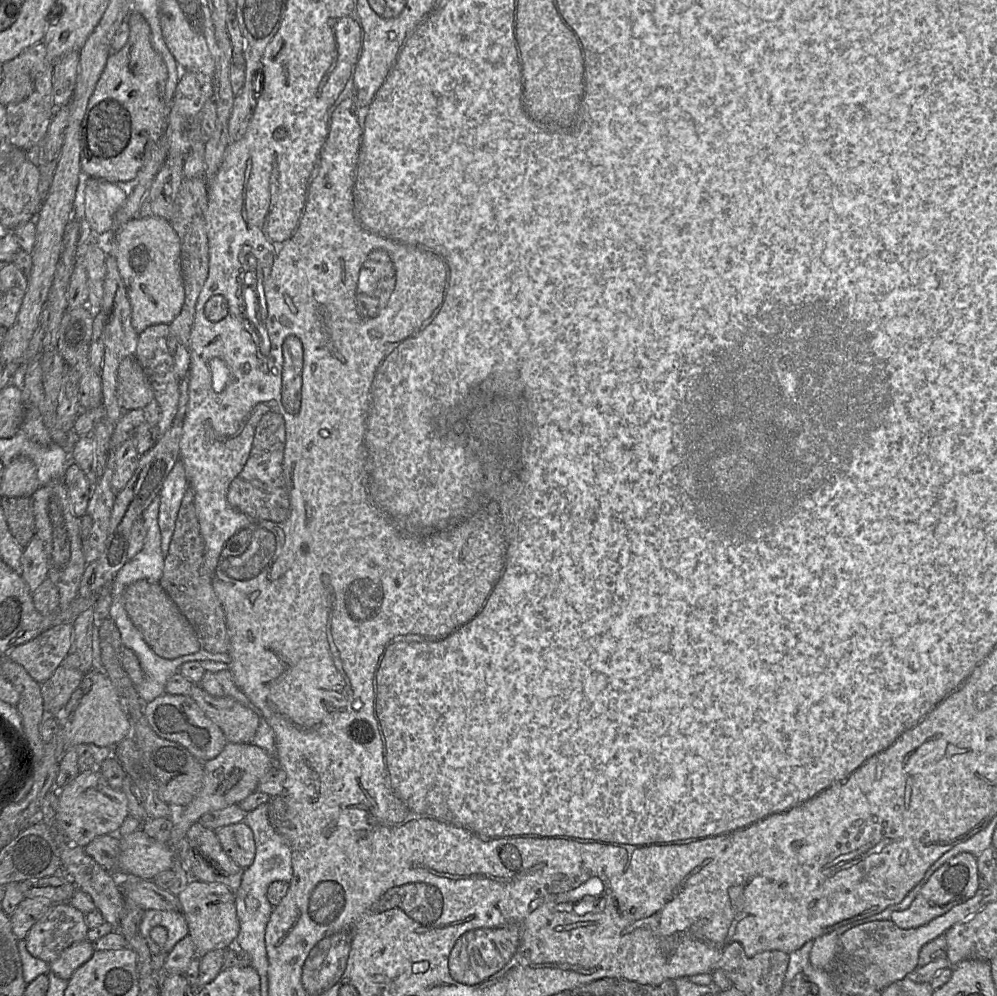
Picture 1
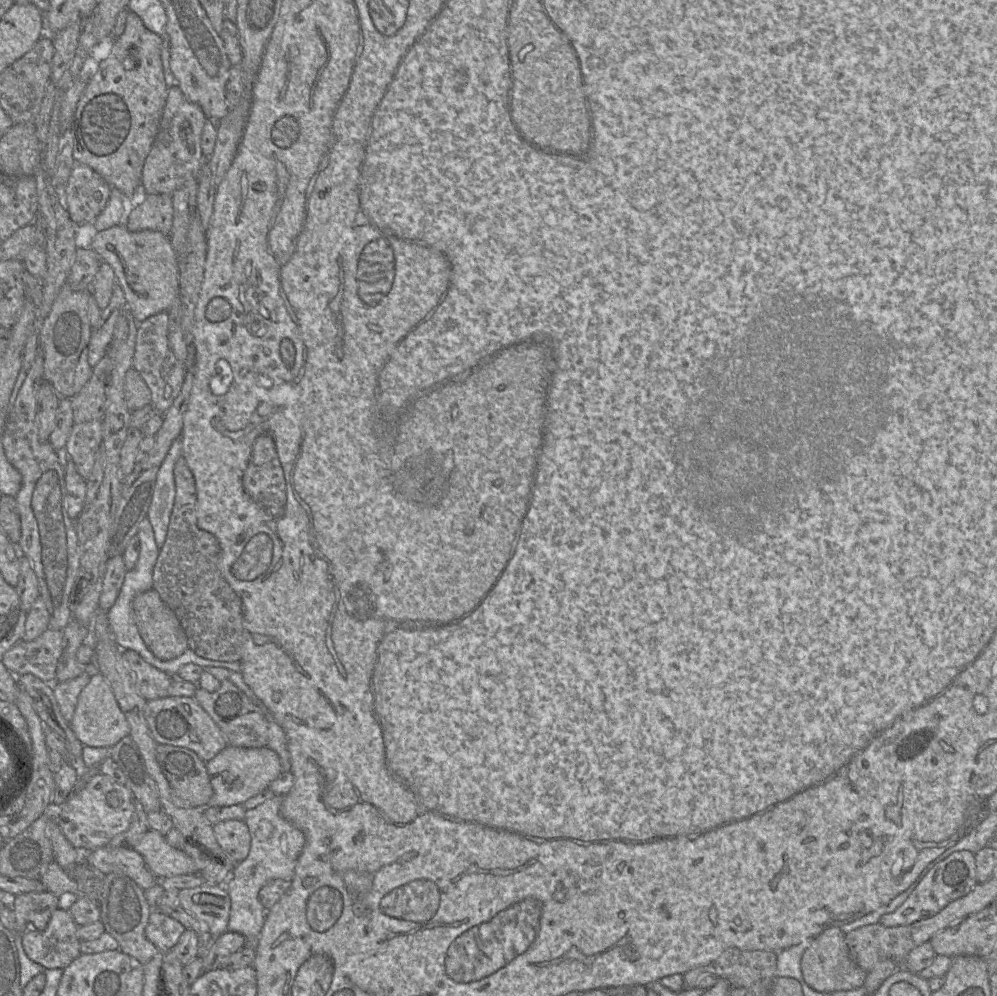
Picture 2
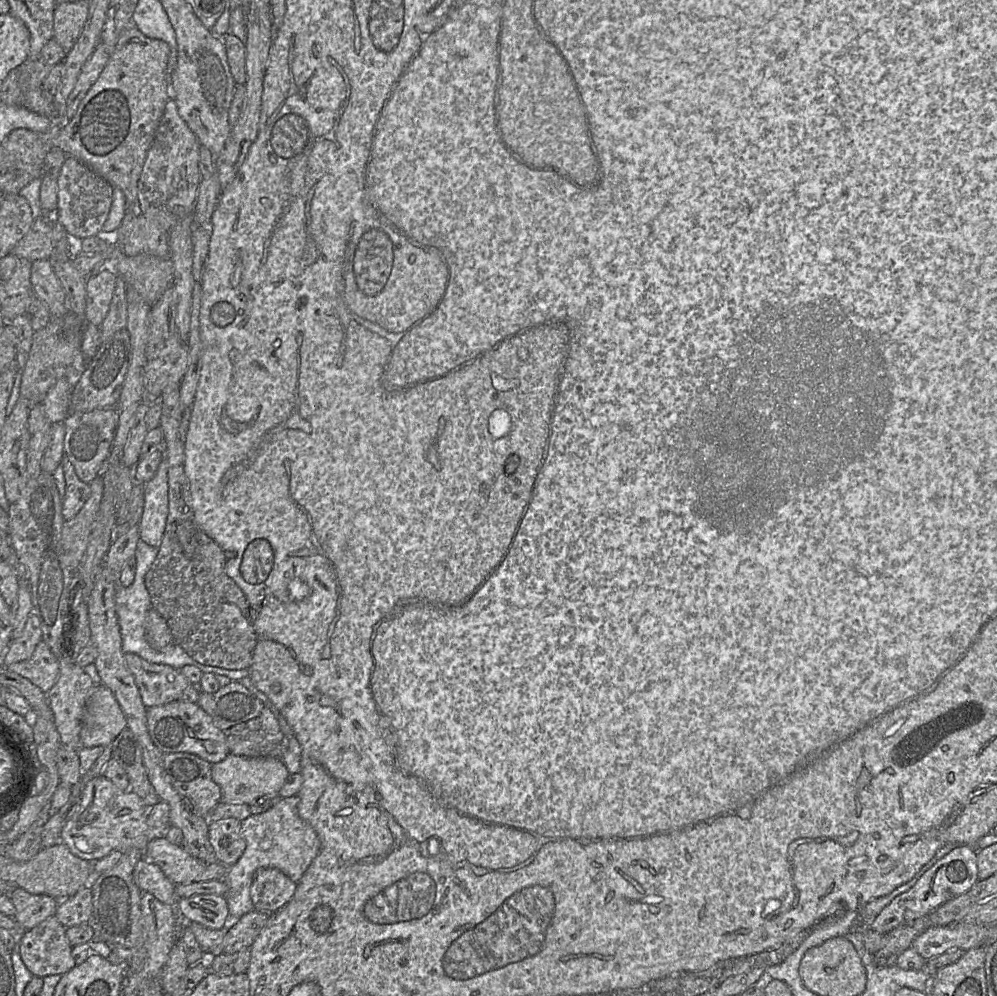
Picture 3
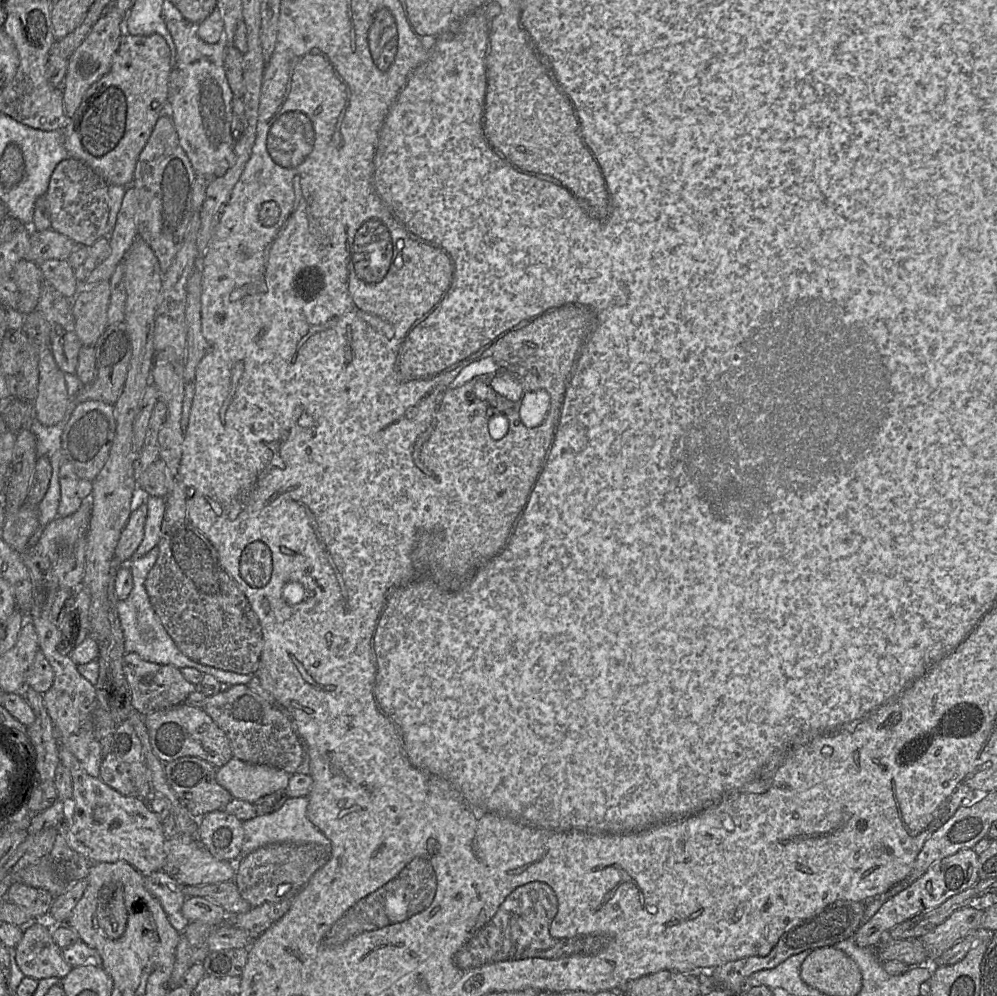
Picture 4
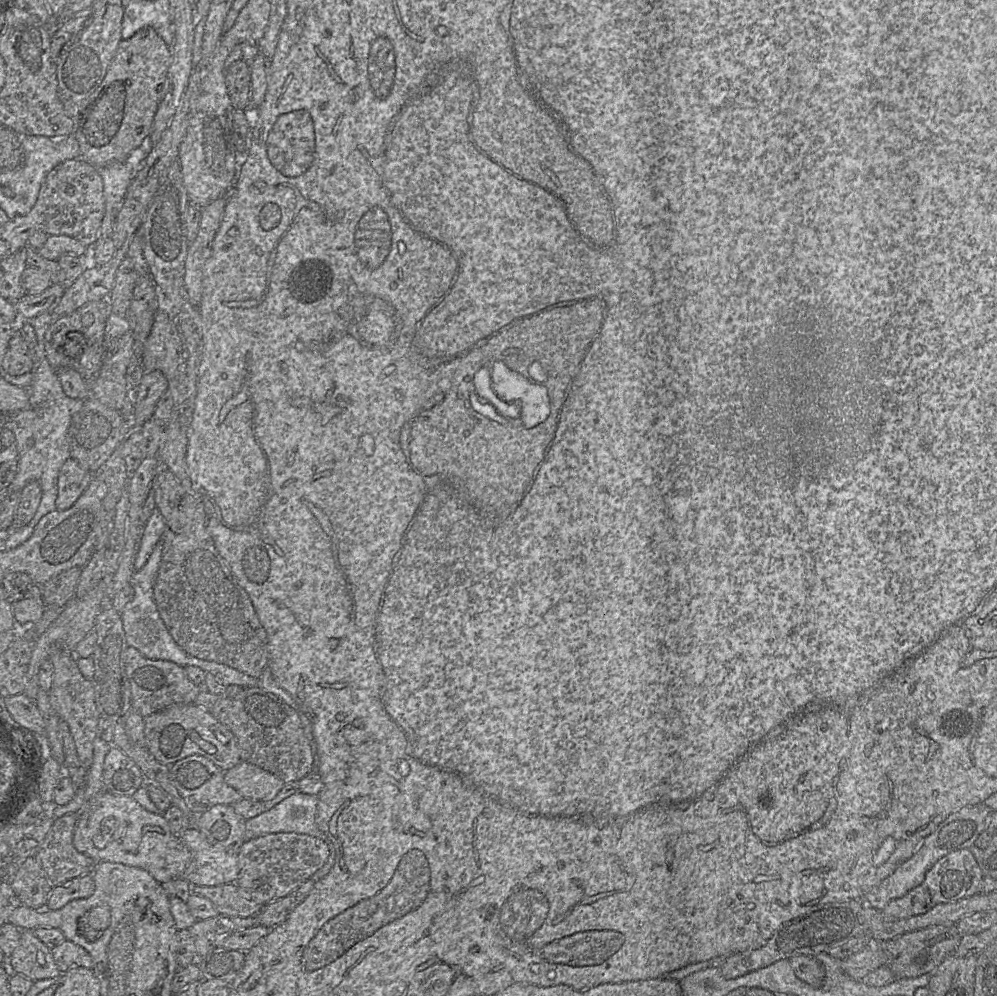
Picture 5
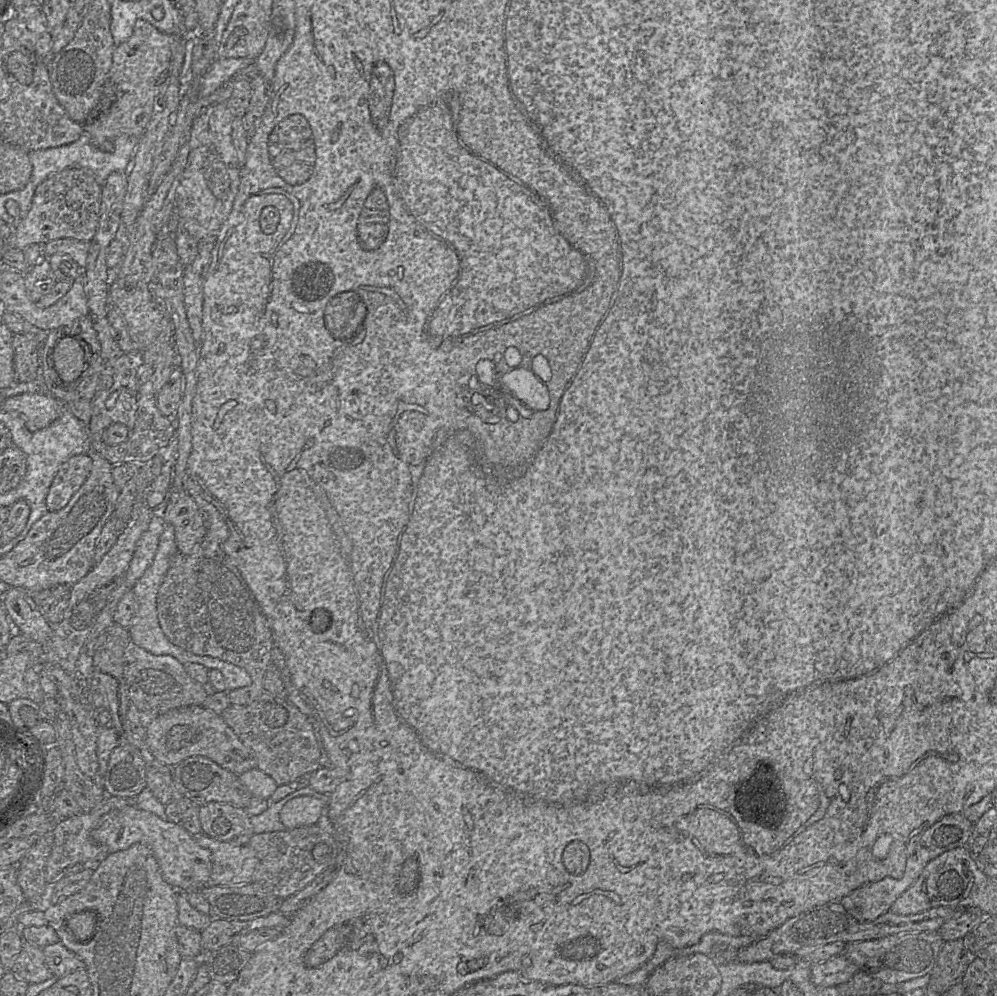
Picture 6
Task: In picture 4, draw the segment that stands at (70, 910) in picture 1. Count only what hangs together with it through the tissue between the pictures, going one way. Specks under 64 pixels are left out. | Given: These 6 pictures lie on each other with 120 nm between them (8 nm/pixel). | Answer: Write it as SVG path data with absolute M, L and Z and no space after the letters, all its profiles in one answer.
M33 920L24 927L16 948L15 959L26 977L41 980L65 977L73 968L62 956L62 949L52 938L52 925L46 920Z

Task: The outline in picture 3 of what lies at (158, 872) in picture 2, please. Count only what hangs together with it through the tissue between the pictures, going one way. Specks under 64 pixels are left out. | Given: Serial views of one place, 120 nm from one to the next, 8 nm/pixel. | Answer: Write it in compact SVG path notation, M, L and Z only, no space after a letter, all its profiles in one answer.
M156 836L148 842L144 858L158 865L175 885L223 880L229 868L219 862L209 864L200 861L163 836Z

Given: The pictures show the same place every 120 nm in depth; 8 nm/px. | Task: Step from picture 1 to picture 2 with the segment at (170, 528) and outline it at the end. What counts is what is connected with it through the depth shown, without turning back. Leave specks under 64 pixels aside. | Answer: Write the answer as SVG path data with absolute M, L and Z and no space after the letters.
M179 437L173 442L158 471L152 502L147 513L147 518L152 525L155 542L159 550L165 543L170 516L175 502L174 466L176 461L182 456L183 442L182 437Z

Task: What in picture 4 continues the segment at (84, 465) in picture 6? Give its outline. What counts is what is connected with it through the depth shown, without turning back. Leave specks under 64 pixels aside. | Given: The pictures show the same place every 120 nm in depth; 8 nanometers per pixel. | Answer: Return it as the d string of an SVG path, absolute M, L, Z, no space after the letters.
M63 458L59 468L60 502L58 516L67 517L76 512L84 499L90 499L93 481L80 479L72 463Z

